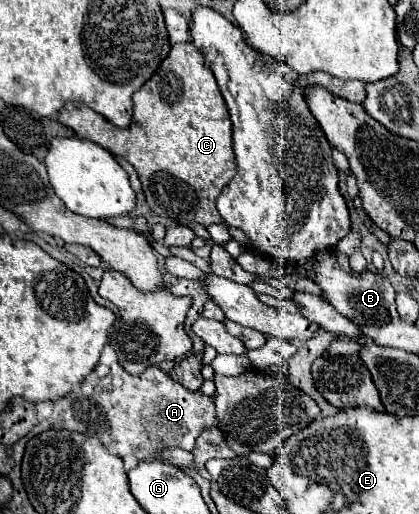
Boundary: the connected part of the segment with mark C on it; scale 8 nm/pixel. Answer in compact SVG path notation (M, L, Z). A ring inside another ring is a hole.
M191 41L171 45L167 59L163 59L155 75L133 95L133 119L129 127L123 129L107 123L105 117L83 103L67 103L59 111L59 121L79 137L101 145L113 155L125 157L137 169L147 205L155 215L179 225L201 223L209 227L221 223L229 229L231 239L241 243L245 251L253 251L247 235L227 225L217 211L217 197L237 167L233 125L215 77Z

